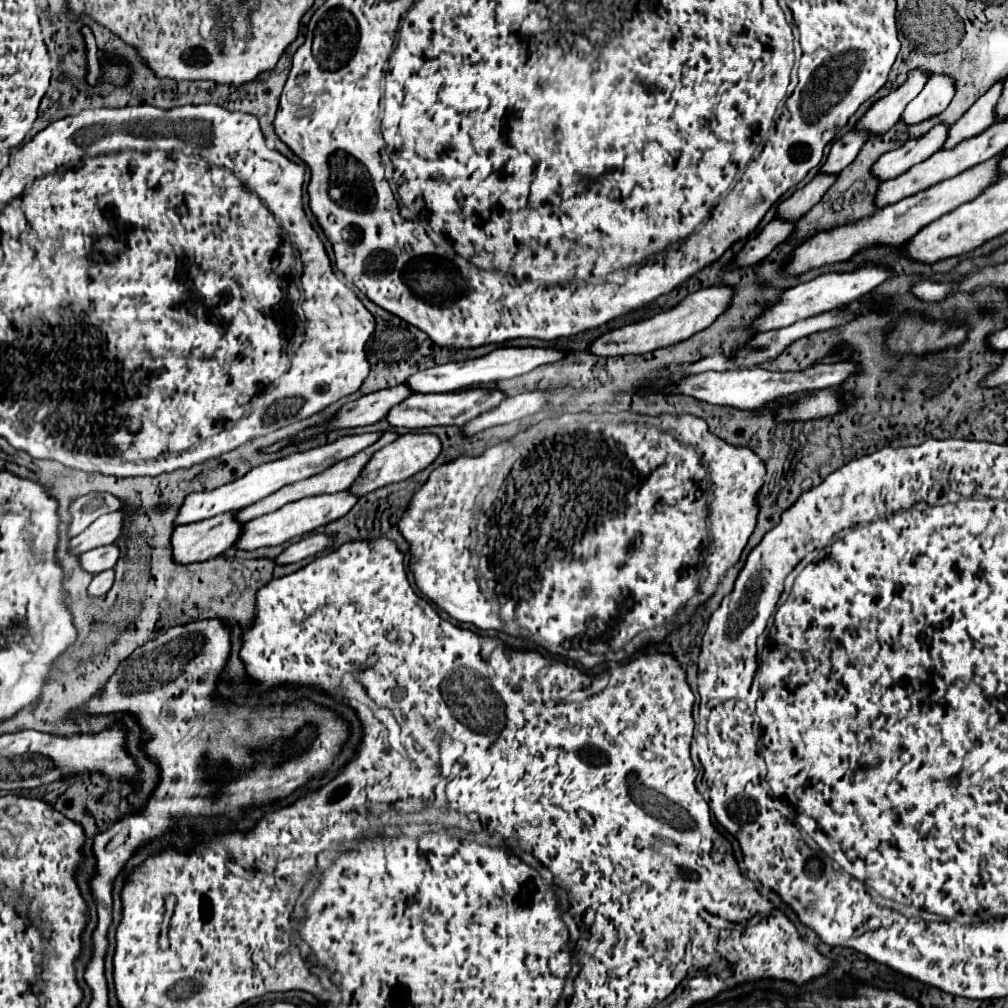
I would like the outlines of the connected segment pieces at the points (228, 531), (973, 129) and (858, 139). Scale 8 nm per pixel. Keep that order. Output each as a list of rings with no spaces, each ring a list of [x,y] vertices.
[[[237,512],[219,514],[217,518],[207,518],[205,522],[193,522],[189,526],[177,526],[171,536],[173,556],[179,564],[217,558],[235,546],[243,526],[245,524],[237,520]]]
[[[997,82],[995,86],[991,86],[985,96],[981,96],[969,110],[965,116],[959,118],[959,122],[955,122],[949,128],[949,138],[945,142],[943,148],[953,148],[955,144],[959,144],[961,140],[967,140],[971,136],[981,134],[985,128],[989,128],[993,124],[993,106],[997,104],[997,94],[1001,94],[1001,82]]]
[[[857,128],[849,130],[845,136],[841,136],[839,140],[833,142],[829,158],[821,170],[827,174],[839,174],[845,166],[849,166],[853,162],[853,158],[859,154],[861,146],[867,140],[869,138],[865,138],[865,134],[861,134],[861,130],[857,130]]]

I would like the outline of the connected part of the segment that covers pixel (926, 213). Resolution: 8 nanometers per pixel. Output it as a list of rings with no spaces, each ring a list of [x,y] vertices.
[[[1005,152],[995,154],[993,158],[989,158],[989,160],[981,162],[981,164],[977,164],[977,166],[973,166],[973,168],[969,168],[969,170],[961,172],[961,174],[959,174],[959,176],[955,176],[955,178],[943,180],[943,182],[935,184],[933,188],[927,188],[927,190],[921,190],[921,192],[917,192],[917,194],[913,194],[913,196],[909,196],[909,198],[903,198],[901,202],[889,204],[889,206],[881,208],[881,210],[879,210],[875,216],[871,216],[871,218],[863,218],[863,220],[859,220],[859,222],[855,222],[855,224],[847,224],[847,226],[837,226],[837,228],[833,228],[833,230],[819,232],[819,234],[815,234],[815,236],[807,238],[807,240],[805,240],[799,248],[795,248],[795,252],[791,254],[789,274],[797,276],[797,274],[807,272],[809,268],[817,268],[817,266],[821,266],[821,264],[841,262],[841,260],[851,260],[851,258],[853,258],[853,254],[857,254],[861,248],[869,248],[869,246],[873,246],[873,244],[901,244],[901,242],[905,242],[905,240],[913,238],[913,236],[915,236],[923,226],[927,226],[929,222],[933,222],[933,220],[941,218],[941,216],[943,216],[943,214],[947,214],[947,212],[953,212],[955,208],[959,208],[961,204],[969,202],[971,198],[977,198],[985,188],[989,188],[989,186],[997,184],[997,182],[999,182],[999,178],[1001,178],[999,162],[1001,162],[1001,156],[1003,156],[1003,154],[1005,154]]]

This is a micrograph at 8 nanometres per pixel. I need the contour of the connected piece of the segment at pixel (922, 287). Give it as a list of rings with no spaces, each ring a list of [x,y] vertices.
[[[919,282],[915,288],[913,288],[915,296],[921,298],[921,300],[929,300],[929,302],[937,302],[937,300],[943,300],[951,288],[945,286],[945,284],[935,284],[935,282]]]

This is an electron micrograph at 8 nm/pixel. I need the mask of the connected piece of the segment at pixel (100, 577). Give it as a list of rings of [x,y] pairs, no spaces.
[[[109,568],[109,570],[103,570],[101,574],[97,574],[89,586],[89,594],[91,596],[101,596],[105,592],[111,590],[113,586],[113,580],[115,580],[115,568]]]

